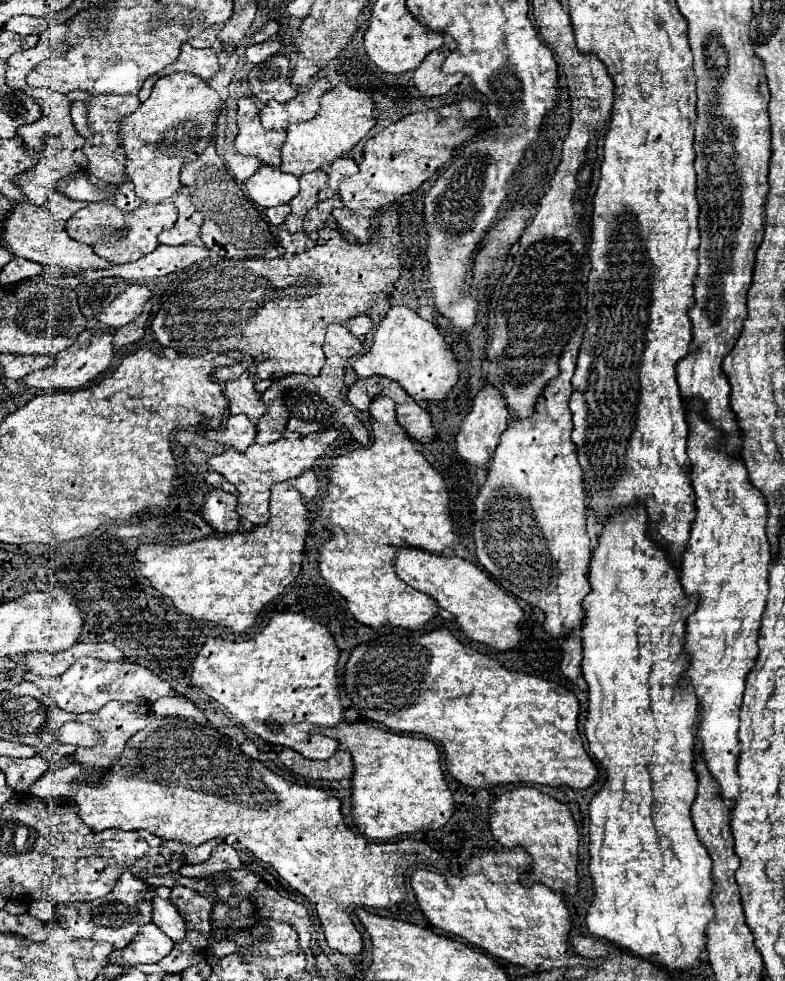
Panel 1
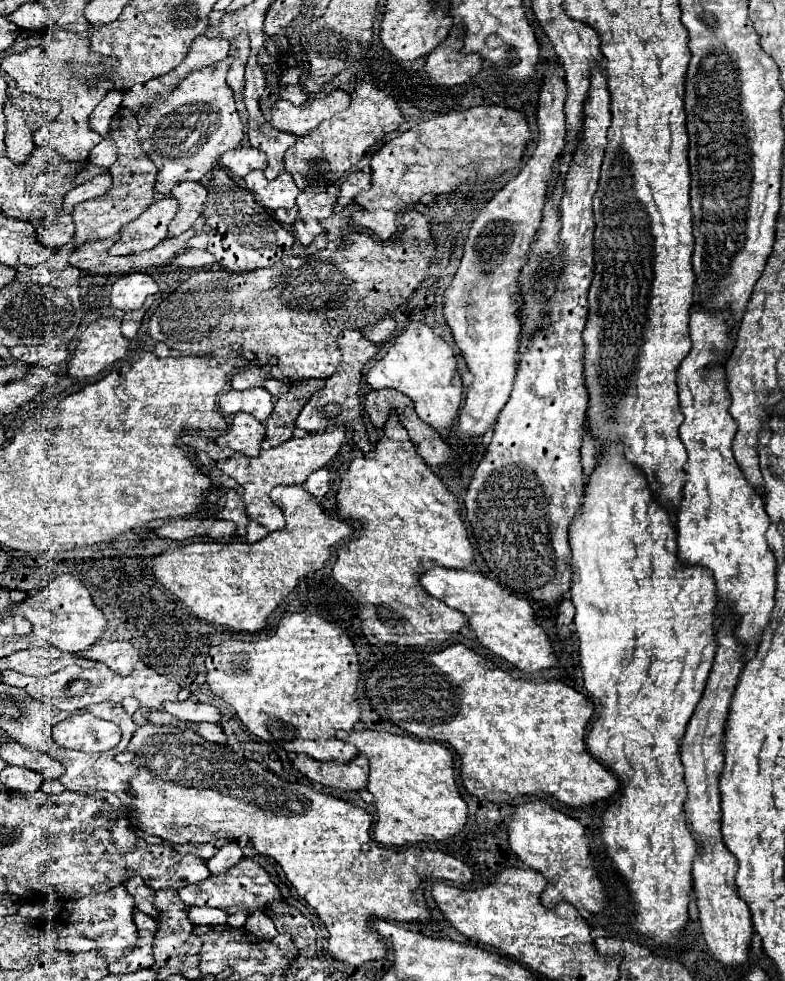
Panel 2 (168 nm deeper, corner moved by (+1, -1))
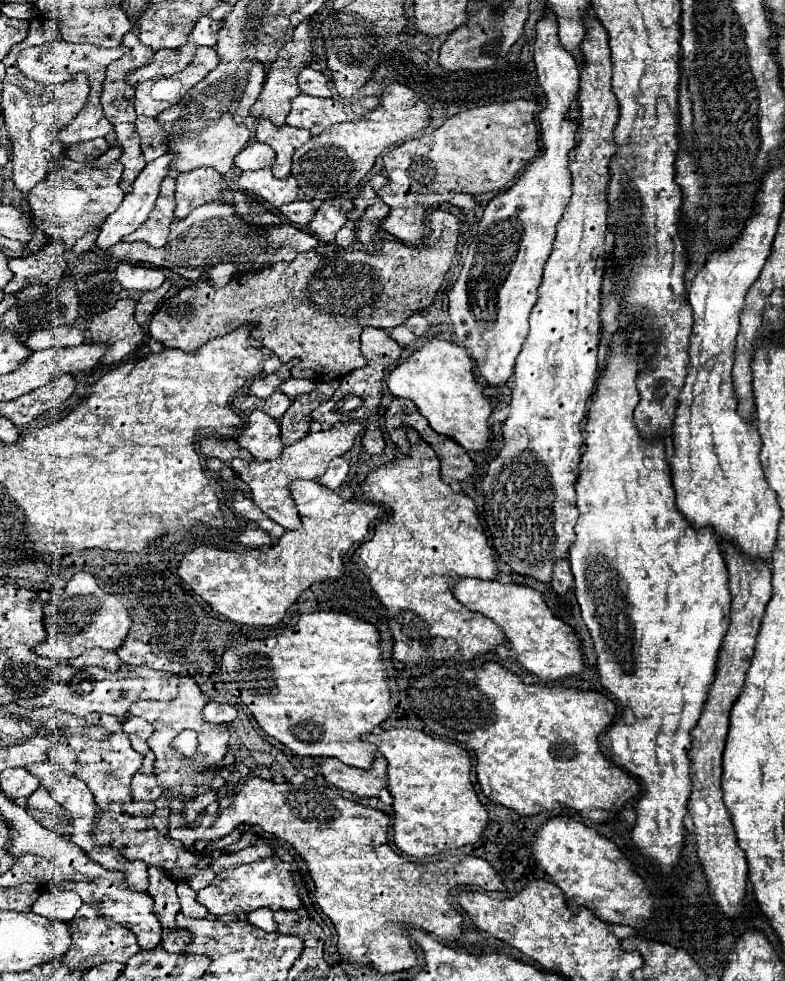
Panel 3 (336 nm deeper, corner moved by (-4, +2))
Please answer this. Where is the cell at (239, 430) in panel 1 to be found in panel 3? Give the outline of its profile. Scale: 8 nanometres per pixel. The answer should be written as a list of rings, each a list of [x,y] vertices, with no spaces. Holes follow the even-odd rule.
[[[253,410],[249,414],[247,428],[237,438],[237,442],[239,442],[239,446],[247,448],[259,462],[279,458],[281,450],[283,450],[279,422],[261,410]]]

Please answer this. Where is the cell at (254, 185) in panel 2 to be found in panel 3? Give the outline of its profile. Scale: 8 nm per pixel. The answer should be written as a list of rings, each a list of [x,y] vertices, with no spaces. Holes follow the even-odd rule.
[[[271,168],[255,170],[255,172],[241,172],[239,176],[239,186],[241,190],[247,190],[261,200],[269,202],[271,206],[283,206],[291,204],[297,198],[299,186],[293,176],[279,180],[271,174]]]

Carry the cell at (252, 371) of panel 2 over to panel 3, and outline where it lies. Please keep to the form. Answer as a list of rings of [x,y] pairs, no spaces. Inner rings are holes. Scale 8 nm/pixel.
[[[281,366],[279,372],[275,374],[267,374],[267,376],[259,376],[253,380],[253,384],[249,386],[249,390],[259,396],[259,398],[269,398],[285,380],[289,380],[291,374],[287,370],[287,366]]]

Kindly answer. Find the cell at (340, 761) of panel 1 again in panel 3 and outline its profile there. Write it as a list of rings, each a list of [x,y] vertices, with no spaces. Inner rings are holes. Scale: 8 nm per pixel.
[[[379,754],[379,760],[375,760],[371,770],[347,766],[337,758],[323,758],[319,762],[319,770],[329,784],[333,784],[341,790],[347,790],[359,798],[379,796],[379,792],[389,786],[387,760],[381,754]]]

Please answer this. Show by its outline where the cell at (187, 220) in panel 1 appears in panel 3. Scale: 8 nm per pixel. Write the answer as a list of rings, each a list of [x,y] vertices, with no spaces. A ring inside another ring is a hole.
[[[211,168],[179,172],[175,176],[175,182],[177,182],[177,188],[175,188],[177,218],[187,216],[193,208],[201,204],[221,198],[221,192],[223,192],[223,176]]]

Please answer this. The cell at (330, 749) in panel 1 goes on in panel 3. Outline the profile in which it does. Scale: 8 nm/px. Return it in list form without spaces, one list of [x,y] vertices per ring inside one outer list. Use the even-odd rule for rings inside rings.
[[[341,612],[303,614],[295,628],[281,636],[253,642],[253,650],[243,648],[239,652],[229,648],[223,654],[223,678],[229,682],[229,692],[239,696],[253,712],[263,732],[285,744],[291,752],[311,758],[339,758],[355,768],[371,768],[377,748],[363,742],[361,736],[373,732],[393,712],[389,676],[385,674],[379,642],[377,628],[365,620]]]

